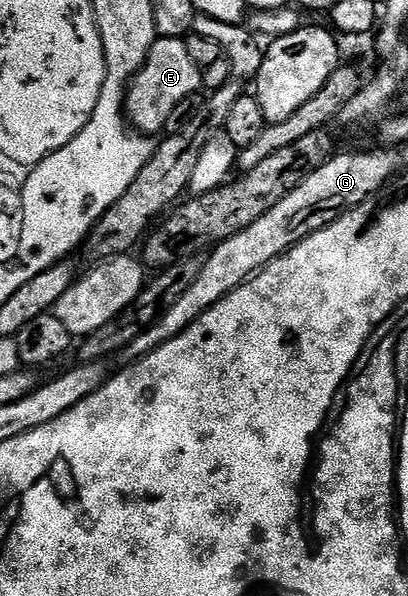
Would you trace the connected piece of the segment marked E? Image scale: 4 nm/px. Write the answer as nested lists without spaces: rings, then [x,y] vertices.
[[[162,37],[156,38],[155,43],[149,49],[149,53],[147,54],[147,59],[143,62],[143,68],[137,72],[129,81],[129,86],[125,91],[125,115],[129,120],[130,126],[134,128],[136,132],[142,133],[148,137],[155,137],[155,134],[158,131],[162,132],[164,128],[167,126],[167,122],[169,121],[169,113],[173,113],[173,109],[177,109],[177,105],[181,105],[181,101],[185,101],[186,99],[192,98],[196,93],[195,90],[200,90],[203,87],[203,78],[201,77],[201,73],[197,69],[197,65],[193,65],[193,57],[189,57],[189,49],[187,48],[186,42],[183,39],[164,39]]]

